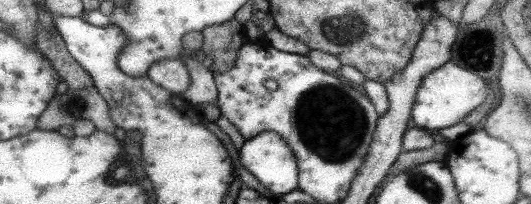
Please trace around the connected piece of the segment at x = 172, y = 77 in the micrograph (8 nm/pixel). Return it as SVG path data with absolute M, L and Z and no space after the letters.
M163 58L153 62L147 69L146 77L163 90L179 95L189 86L189 73L180 59Z

